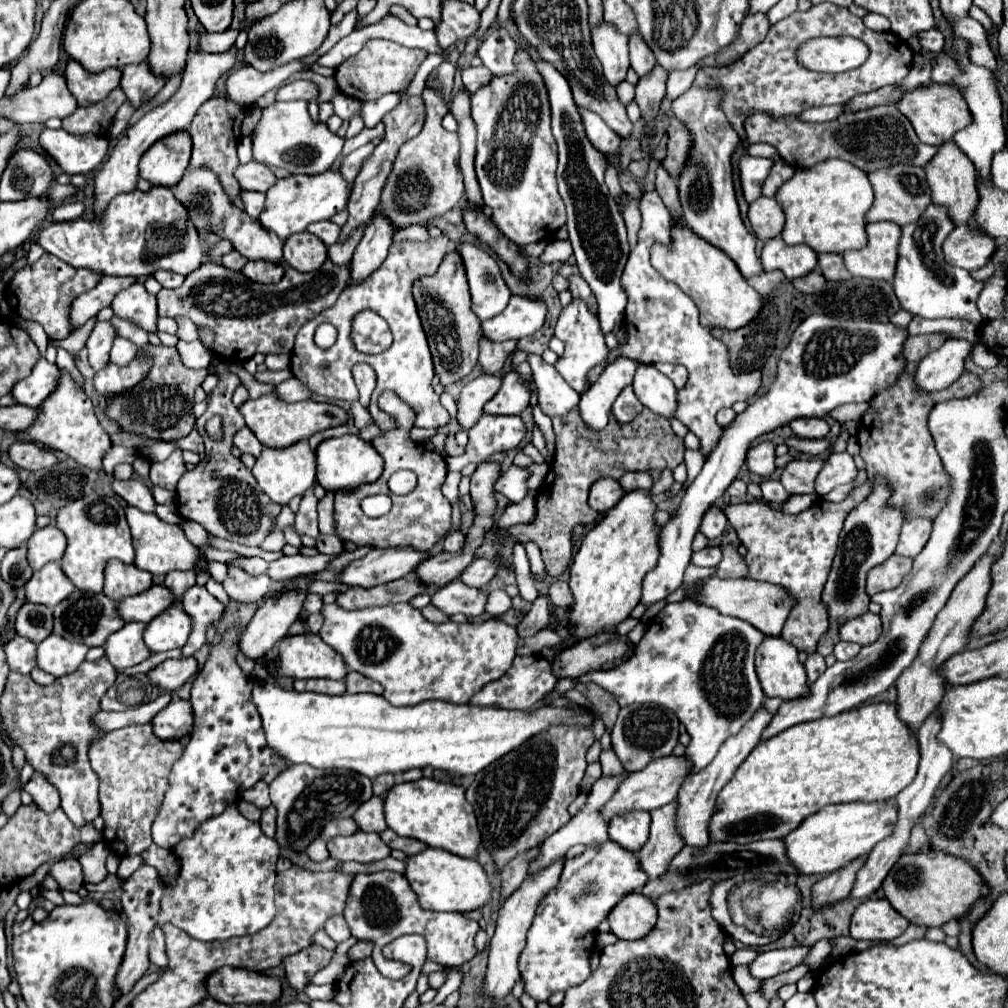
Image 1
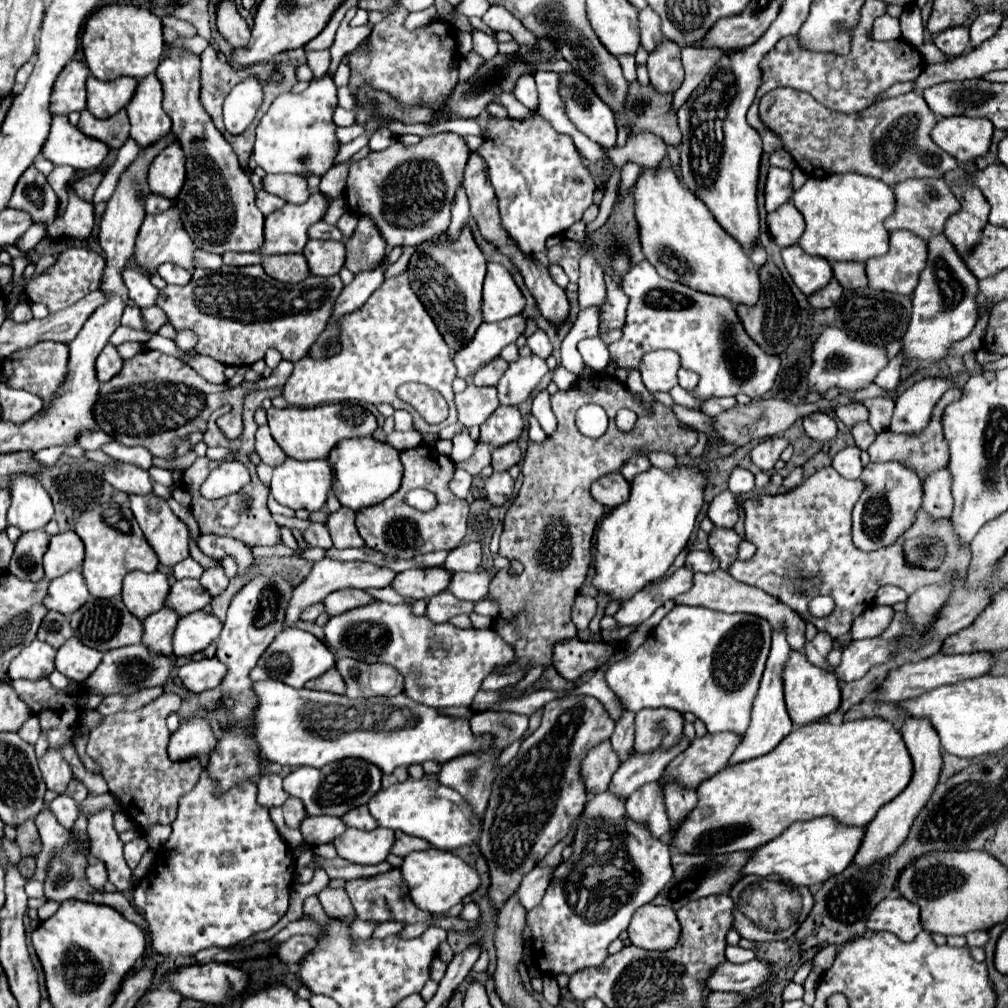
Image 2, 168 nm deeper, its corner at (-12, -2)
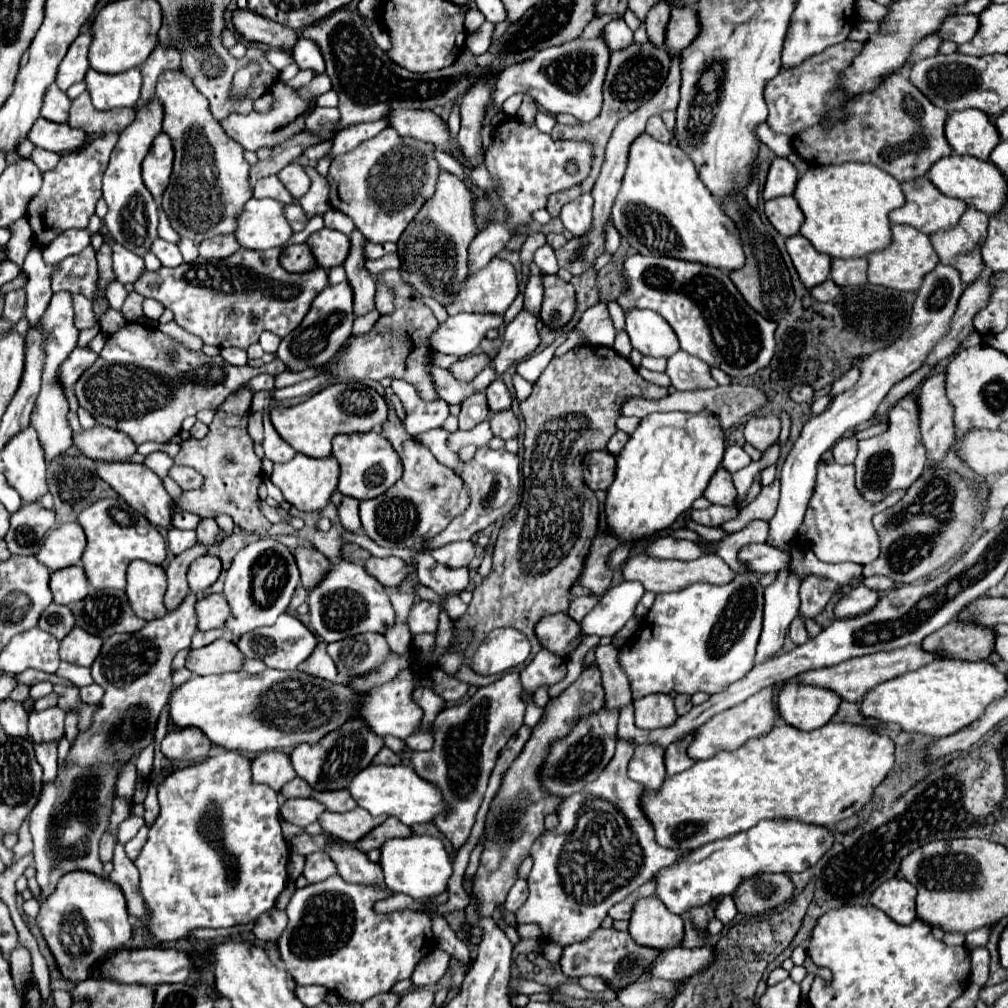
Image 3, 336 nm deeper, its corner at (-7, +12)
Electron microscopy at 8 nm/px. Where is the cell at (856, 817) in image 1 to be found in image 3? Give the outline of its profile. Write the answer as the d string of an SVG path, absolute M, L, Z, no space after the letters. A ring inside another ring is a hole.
M763 820L751 830L699 846L699 850L691 850L687 856L659 870L659 874L653 878L657 882L655 896L673 914L685 914L695 906L703 906L719 896L733 894L743 880L763 872L803 872L815 866L831 844L833 836L823 826L809 826L797 820Z

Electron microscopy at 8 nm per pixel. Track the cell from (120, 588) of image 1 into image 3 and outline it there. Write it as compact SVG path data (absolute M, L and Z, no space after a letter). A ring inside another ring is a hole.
M135 560L127 568L127 598L131 608L143 620L163 618L167 608L163 596L167 592L167 576L161 566Z

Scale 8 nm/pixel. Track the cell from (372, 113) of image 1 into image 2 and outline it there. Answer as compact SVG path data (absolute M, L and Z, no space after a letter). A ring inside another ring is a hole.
M380 128L380 130L376 130L376 132L372 134L368 146L372 148L372 151L380 151L382 148L388 148L394 140L396 140L396 138L392 138L392 132L390 132L390 130Z

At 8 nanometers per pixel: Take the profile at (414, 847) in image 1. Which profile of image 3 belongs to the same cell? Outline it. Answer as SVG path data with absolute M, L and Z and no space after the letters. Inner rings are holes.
M391 816L383 824L379 824L375 830L371 830L371 834L367 834L367 838L361 838L355 846L357 846L357 850L367 854L369 850L379 848L389 838L407 838L407 836L411 836L411 828Z

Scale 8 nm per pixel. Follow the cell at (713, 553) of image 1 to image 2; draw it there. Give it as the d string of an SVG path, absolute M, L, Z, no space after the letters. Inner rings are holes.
M692 550L686 558L686 564L692 566L694 572L712 572L712 570L718 570L718 560L716 556L712 556L712 552L696 552Z

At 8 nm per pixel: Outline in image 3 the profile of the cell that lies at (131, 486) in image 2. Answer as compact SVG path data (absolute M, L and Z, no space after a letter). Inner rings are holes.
M95 424L89 430L73 432L73 444L91 460L125 462L135 452L135 442L119 430Z

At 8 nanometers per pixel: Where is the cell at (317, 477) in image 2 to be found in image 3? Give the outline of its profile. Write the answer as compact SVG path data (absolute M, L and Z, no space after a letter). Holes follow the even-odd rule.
M297 454L291 462L287 464L275 464L271 482L283 492L283 498L295 506L301 512L319 512L329 504L331 494L337 490L339 482L339 464L335 458L307 458L303 454Z

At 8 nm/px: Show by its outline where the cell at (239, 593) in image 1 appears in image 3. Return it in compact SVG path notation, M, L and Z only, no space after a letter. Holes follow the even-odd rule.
M173 512L173 526L185 528L185 530L195 530L199 524L199 516L191 512Z

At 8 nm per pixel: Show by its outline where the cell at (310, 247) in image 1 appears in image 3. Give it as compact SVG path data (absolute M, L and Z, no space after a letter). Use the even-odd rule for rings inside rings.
M323 228L315 234L311 234L307 244L317 258L317 264L323 268L341 266L349 254L349 248L351 248L349 236L345 236L343 232L331 230L331 228Z

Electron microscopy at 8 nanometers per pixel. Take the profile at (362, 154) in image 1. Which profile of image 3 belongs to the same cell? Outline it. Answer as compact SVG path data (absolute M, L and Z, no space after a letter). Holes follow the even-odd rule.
M385 128L355 150L337 156L327 174L329 206L355 222L355 228L371 242L397 242L423 202L433 194L439 164L431 156L435 146L415 138L401 138Z

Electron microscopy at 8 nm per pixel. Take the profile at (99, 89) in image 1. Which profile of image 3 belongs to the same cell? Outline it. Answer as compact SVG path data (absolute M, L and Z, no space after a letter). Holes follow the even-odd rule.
M139 68L127 70L127 74L99 74L89 70L85 76L87 90L91 92L93 106L97 110L111 110L111 108L133 108L139 100L141 92L141 72Z

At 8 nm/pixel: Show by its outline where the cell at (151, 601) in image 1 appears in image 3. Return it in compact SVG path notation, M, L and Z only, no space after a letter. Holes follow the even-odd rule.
M201 556L195 562L191 562L187 578L189 578L189 588L191 592L203 592L205 588L209 588L221 574L223 566L221 560L217 556Z

